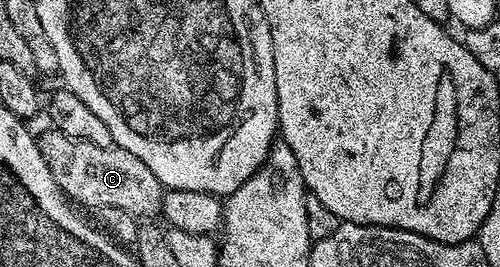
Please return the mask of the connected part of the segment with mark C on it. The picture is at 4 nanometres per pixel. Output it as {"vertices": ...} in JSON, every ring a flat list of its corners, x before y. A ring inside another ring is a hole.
{"vertices":[[47,129,40,135,38,148,42,150,56,185,67,200,73,201,79,208,124,209,124,213,132,213,140,221,161,216,164,194,162,182,156,173,152,173,152,169,148,169,148,165,144,165,144,161,140,161,140,157,136,157,136,153,128,153,117,145,92,145,89,141,79,141,77,137,68,137,68,133,53,129]]}

